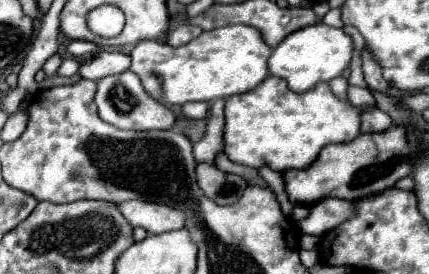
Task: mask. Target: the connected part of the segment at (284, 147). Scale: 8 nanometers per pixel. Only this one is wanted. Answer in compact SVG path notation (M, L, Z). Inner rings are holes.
M268 76L252 92L226 100L224 124L224 154L234 164L256 170L268 166L276 172L286 172L310 166L326 144L356 138L360 134L360 110L338 100L328 84L316 84L312 92L296 94L288 90L284 80Z

